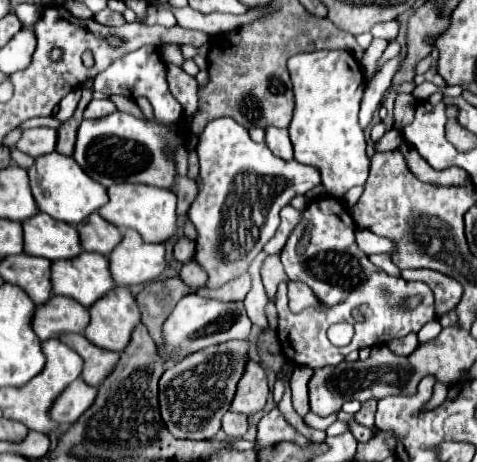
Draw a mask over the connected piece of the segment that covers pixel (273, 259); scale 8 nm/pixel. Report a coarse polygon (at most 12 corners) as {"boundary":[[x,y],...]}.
{"boundary":[[278,255],[264,259],[260,275],[268,299],[286,279]]}

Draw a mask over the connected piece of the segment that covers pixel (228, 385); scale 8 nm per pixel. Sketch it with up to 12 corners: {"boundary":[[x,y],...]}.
{"boundary":[[226,341],[166,369],[160,413],[178,439],[212,439],[248,365]]}

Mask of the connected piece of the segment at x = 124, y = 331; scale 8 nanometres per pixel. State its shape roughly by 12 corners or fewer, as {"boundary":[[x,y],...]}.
{"boundary":[[126,287],[90,309],[84,335],[108,351],[124,351],[142,323]]}

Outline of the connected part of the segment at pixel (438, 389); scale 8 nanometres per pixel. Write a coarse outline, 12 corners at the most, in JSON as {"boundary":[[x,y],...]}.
{"boundary":[[434,385],[432,399],[422,407],[422,411],[436,409],[446,399],[446,385]]}

